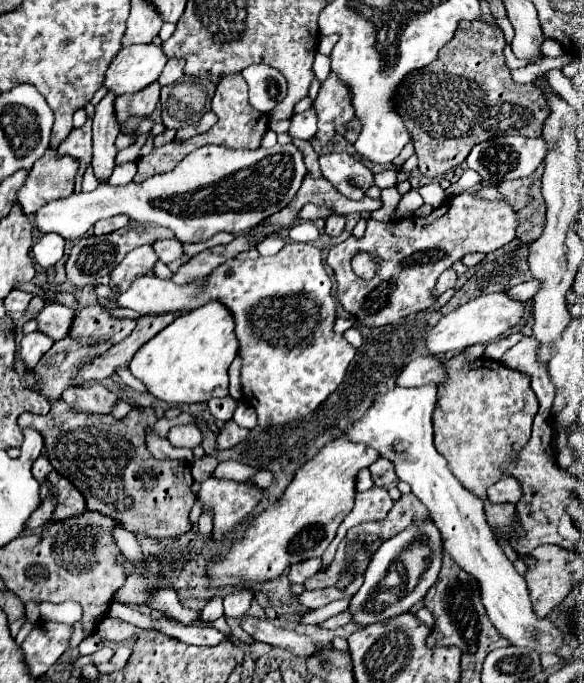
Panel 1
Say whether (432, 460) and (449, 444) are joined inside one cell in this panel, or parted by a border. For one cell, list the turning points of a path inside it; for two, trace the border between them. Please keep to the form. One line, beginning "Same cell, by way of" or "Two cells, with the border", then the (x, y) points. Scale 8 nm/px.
Two cells, with the border (432, 424), (434, 445), (437, 452), (445, 457), (453, 476), (469, 492), (476, 494), (484, 502), (486, 519)

